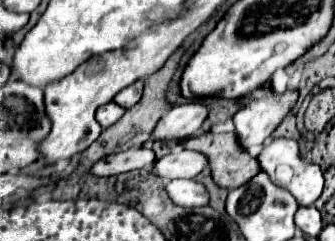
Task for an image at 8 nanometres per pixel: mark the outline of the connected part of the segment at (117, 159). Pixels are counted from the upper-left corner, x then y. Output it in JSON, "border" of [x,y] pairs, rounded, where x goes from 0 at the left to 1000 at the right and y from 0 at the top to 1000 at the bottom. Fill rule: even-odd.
{"border":[[[385,614],[355,639],[331,639],[296,664],[278,689],[278,722],[290,730],[343,730],[361,714],[409,705],[409,697],[451,697],[463,672],[463,631],[445,614]]]}

